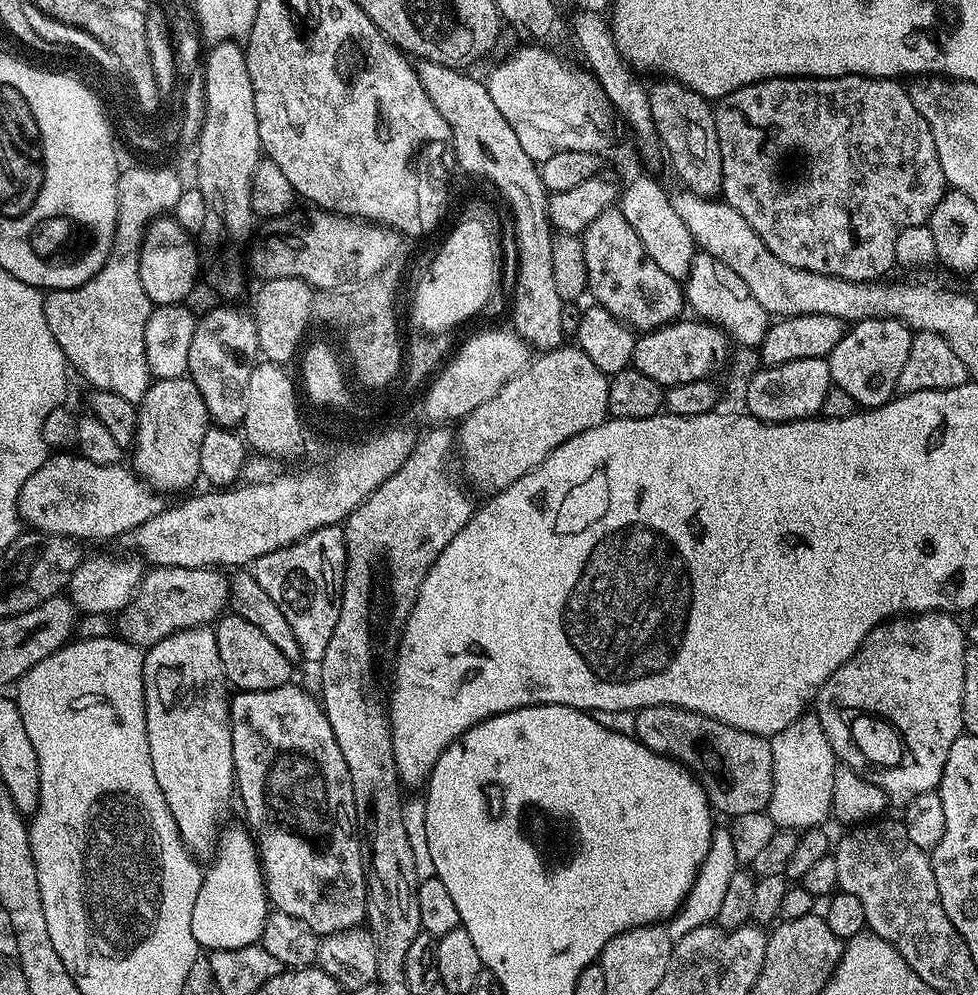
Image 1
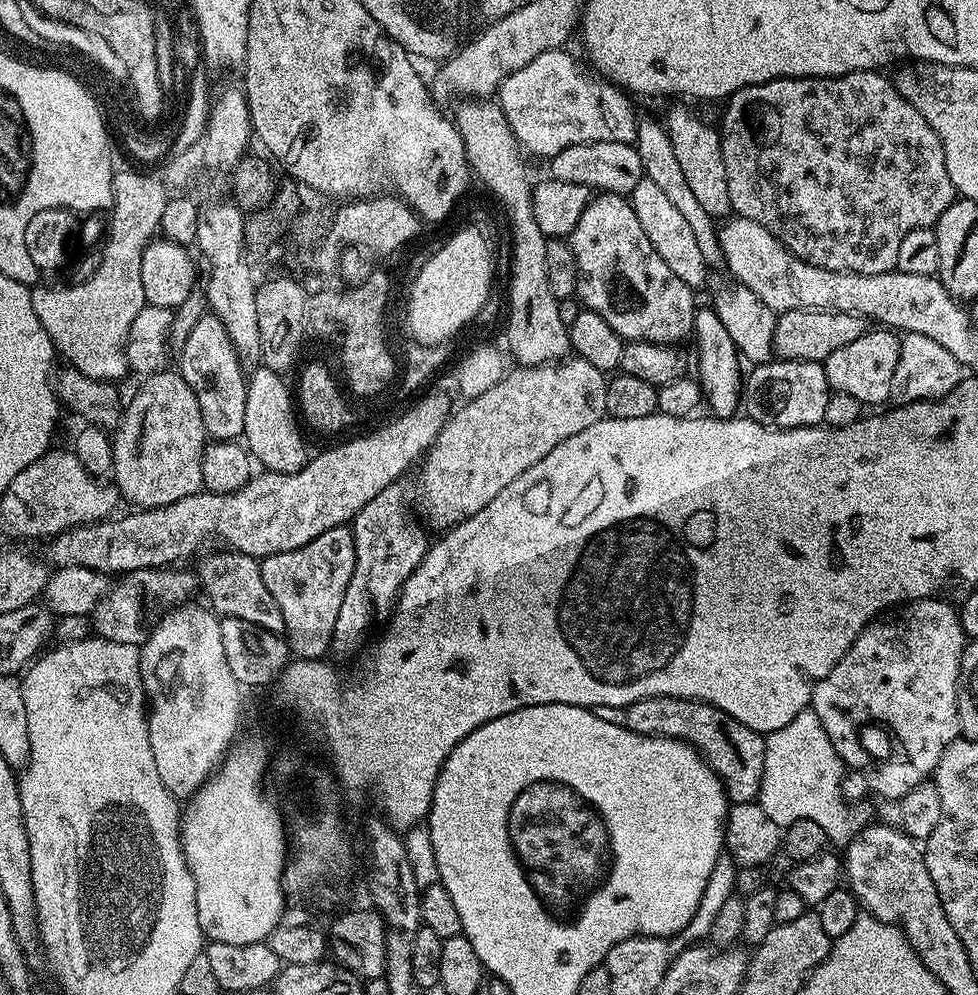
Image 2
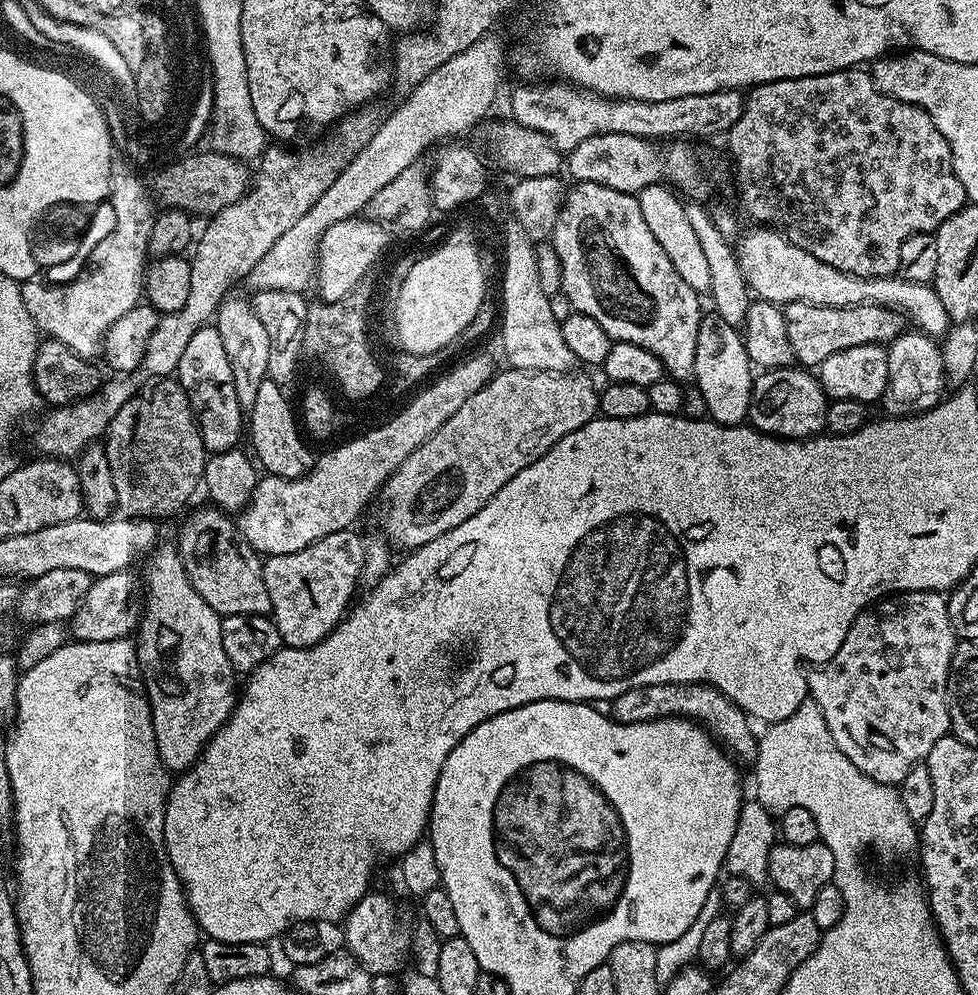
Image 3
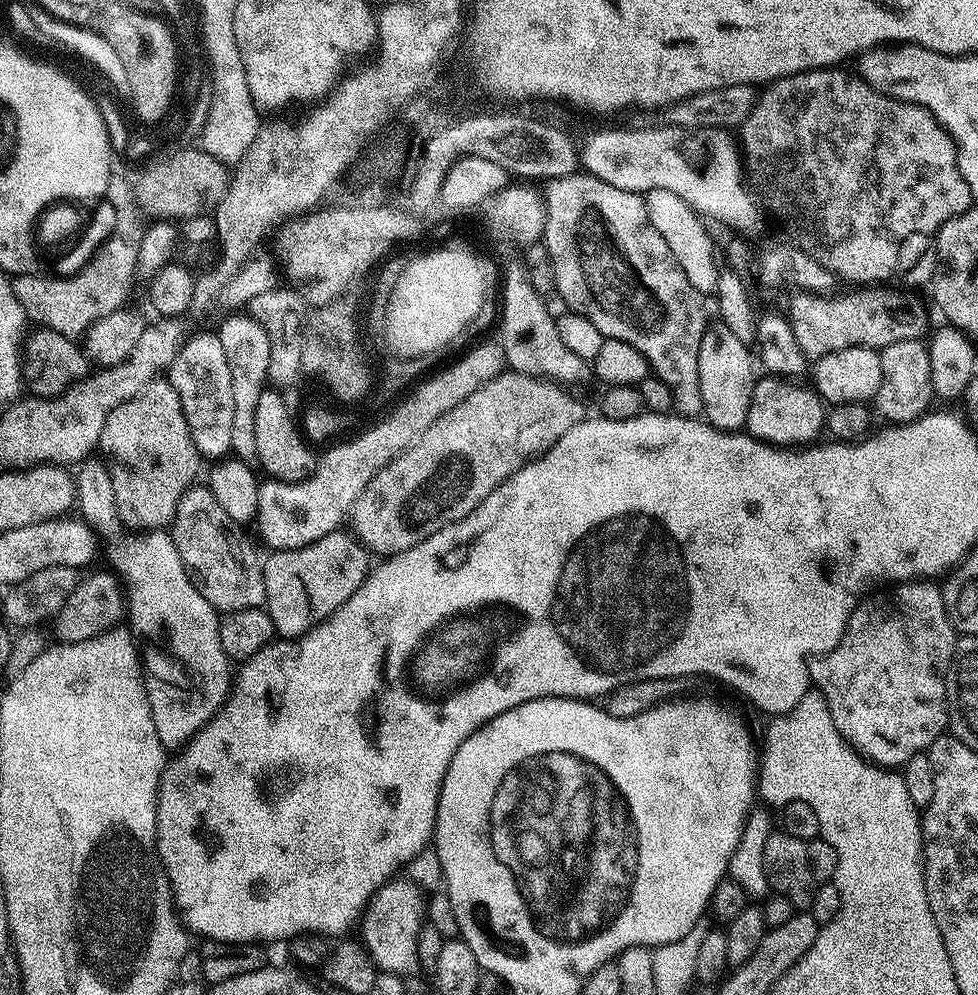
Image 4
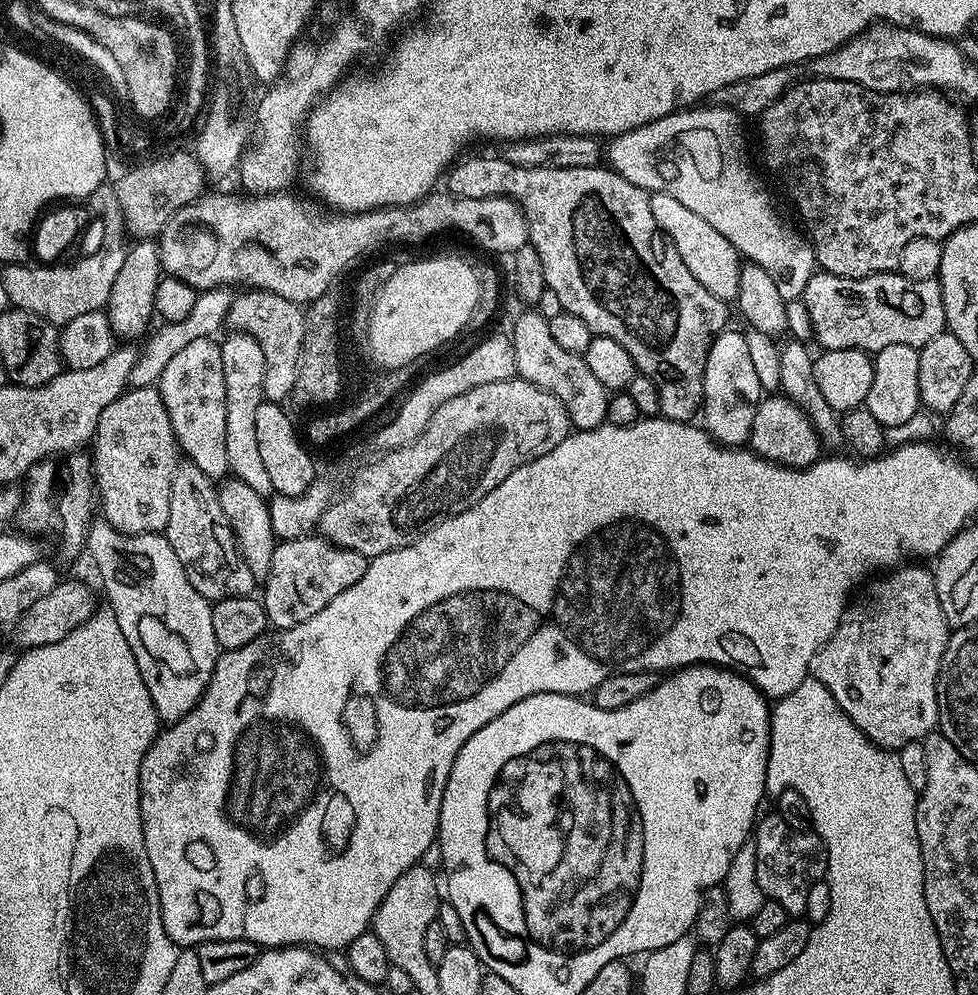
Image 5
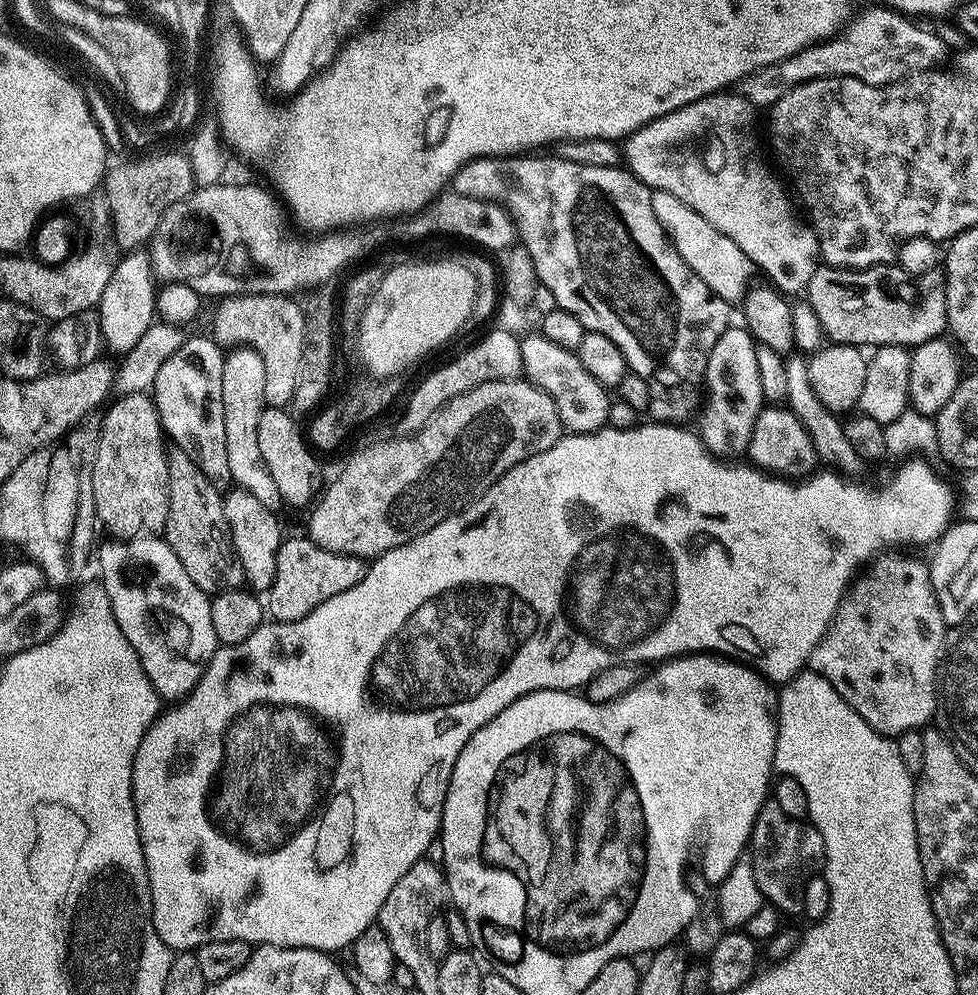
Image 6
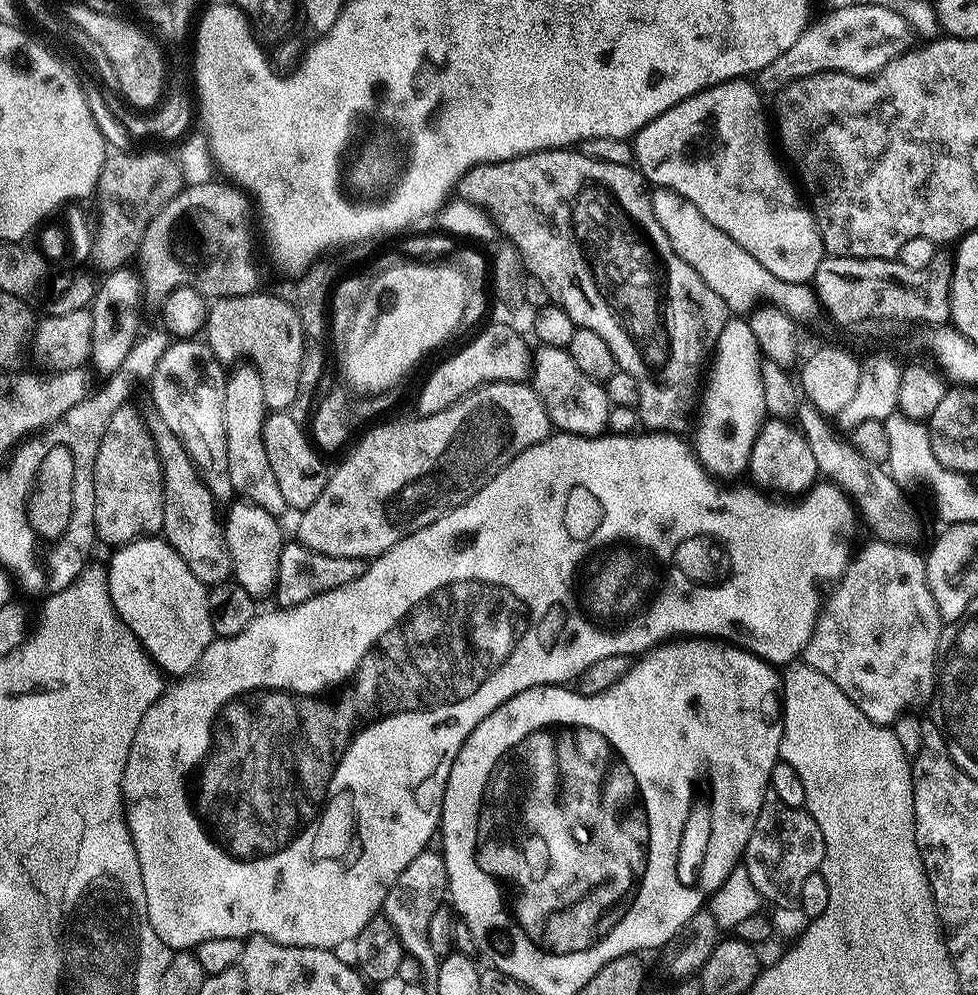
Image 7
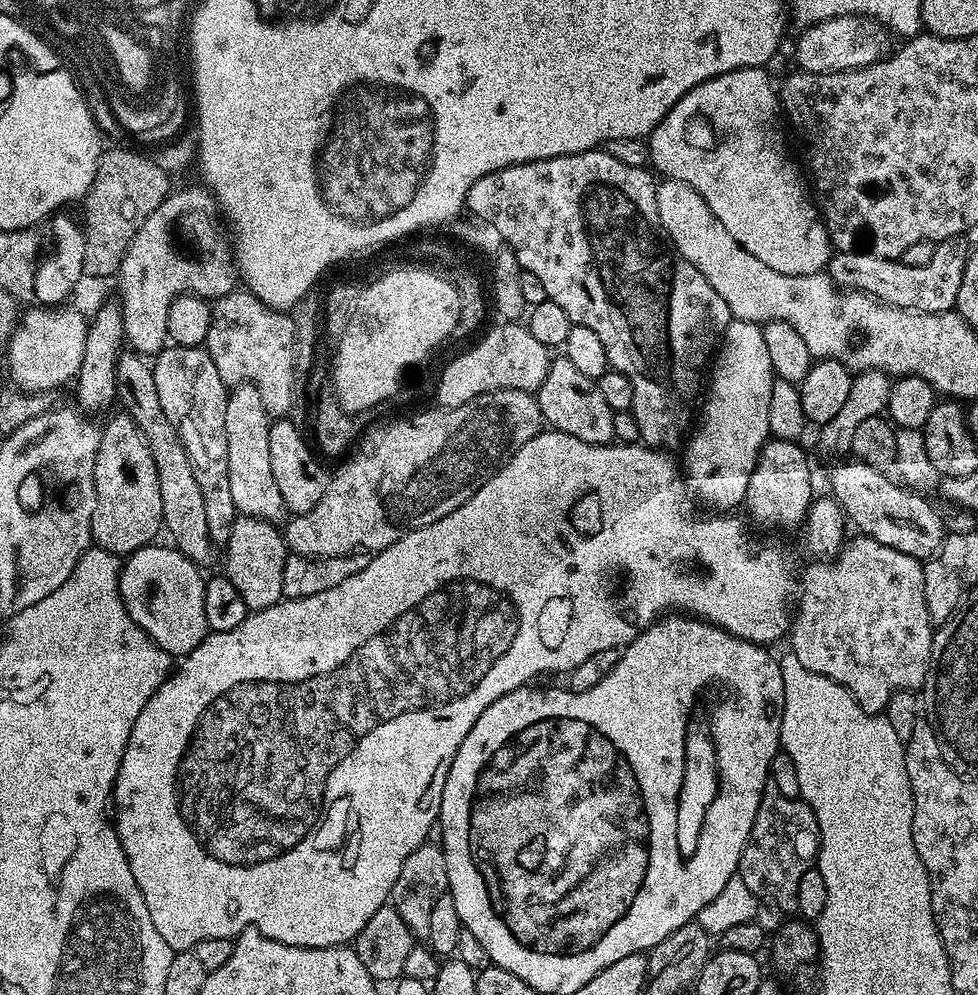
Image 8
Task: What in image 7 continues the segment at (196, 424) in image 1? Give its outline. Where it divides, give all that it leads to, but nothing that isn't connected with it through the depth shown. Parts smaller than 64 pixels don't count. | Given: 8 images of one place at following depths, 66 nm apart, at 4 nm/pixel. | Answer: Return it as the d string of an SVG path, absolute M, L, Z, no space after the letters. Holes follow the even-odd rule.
M131 403L122 405L110 418L106 426L106 434L102 434L102 442L98 446L98 454L94 462L94 522L99 543L123 546L133 540L152 538L162 529L162 510L164 509L164 483L162 470L154 450L152 435L144 425L141 409L132 408Z

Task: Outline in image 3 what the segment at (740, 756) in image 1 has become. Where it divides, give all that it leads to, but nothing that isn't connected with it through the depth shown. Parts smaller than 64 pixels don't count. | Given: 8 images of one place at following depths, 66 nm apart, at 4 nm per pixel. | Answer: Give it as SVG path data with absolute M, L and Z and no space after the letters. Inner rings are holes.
M655 684L654 686L638 686L618 694L610 701L610 715L618 724L633 724L658 720L662 716L678 716L681 718L699 718L705 725L716 727L714 736L729 753L737 757L755 757L757 737L752 737L753 725L742 709L726 699L711 684Z

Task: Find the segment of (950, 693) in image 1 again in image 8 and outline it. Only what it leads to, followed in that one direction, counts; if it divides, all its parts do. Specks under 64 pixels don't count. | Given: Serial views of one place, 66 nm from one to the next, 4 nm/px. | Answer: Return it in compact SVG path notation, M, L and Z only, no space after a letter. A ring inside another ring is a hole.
M856 534L853 537L853 540L851 537L835 556L816 562L820 564L810 565L805 570L804 576L802 572L802 579L798 584L798 608L800 604L800 613L797 616L795 613L794 619L790 624L790 641L792 640L790 651L798 658L798 662L802 662L802 666L806 666L806 670L841 684L858 702L858 706L862 706L862 710L873 714L880 714L887 709L890 698L894 693L919 689L919 684L923 685L927 681L932 666L934 625L930 614L926 610L924 564L921 561L915 560L910 554L902 554L902 550L894 550L890 546L882 546L882 542L878 542L869 536Z

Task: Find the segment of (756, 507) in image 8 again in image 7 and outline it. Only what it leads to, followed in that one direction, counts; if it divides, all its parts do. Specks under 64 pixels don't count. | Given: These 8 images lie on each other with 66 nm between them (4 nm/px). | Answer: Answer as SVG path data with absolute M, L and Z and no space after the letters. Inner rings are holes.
M768 418L765 419L758 438L754 442L747 475L752 476L751 483L765 493L781 492L784 495L781 497L784 498L800 498L817 483L820 471L818 462L814 462L814 454L810 451L810 442L806 442L799 427L785 420Z

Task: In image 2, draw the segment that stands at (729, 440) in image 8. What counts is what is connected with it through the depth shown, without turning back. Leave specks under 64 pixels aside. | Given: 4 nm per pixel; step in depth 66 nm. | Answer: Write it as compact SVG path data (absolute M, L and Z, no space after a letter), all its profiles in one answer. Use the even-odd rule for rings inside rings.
M700 306L696 309L694 325L694 341L696 340L696 364L700 367L698 379L700 388L704 391L707 411L717 418L732 418L742 408L742 372L740 364L742 357L736 347L734 338L713 307Z

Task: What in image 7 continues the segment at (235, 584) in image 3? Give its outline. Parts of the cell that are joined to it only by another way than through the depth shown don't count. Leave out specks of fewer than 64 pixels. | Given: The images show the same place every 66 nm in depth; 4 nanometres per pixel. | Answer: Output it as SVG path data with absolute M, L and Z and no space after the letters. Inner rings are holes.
M154 410L143 413L144 425L152 435L156 457L162 470L164 483L164 509L162 510L162 536L175 550L178 558L186 562L190 574L198 578L205 586L223 584L232 576L232 559L228 543L224 537L224 525L216 520L218 501L212 497L212 491L202 482L196 463L186 454L186 446L166 426L166 422Z

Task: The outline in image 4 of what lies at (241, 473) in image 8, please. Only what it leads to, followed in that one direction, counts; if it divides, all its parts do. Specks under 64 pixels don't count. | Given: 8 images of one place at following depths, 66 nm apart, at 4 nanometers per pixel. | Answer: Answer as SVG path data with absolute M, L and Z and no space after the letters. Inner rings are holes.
M228 314L218 327L222 350L226 350L226 362L230 366L230 387L234 394L234 430L230 434L231 455L245 462L256 460L258 441L254 434L254 418L258 410L258 398L269 383L270 338L258 321L247 314Z

